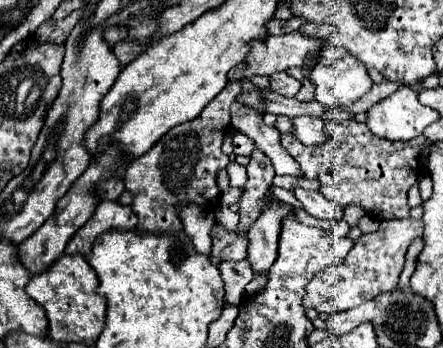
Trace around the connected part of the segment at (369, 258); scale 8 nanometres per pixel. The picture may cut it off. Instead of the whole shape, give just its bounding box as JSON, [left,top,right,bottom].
[303,218,423,314]

